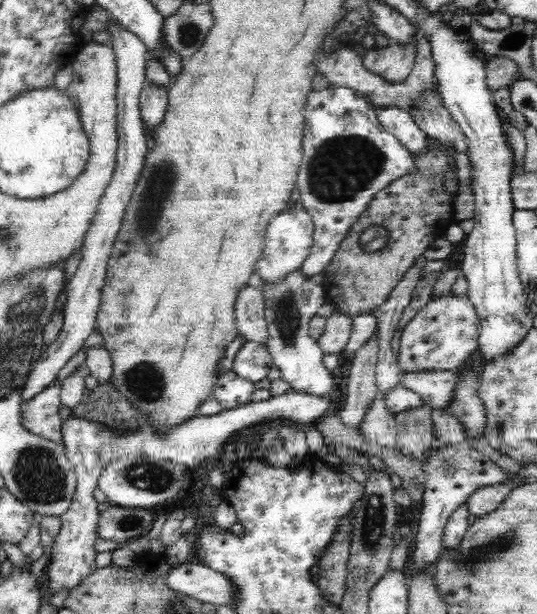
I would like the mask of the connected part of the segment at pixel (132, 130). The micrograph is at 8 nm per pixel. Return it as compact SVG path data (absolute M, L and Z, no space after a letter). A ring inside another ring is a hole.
M117 24L109 25L109 33L112 42L109 44L116 55L118 84L116 89L117 119L116 130L118 133L118 150L116 153L116 168L113 177L103 193L95 218L87 230L81 251L81 261L75 275L65 285L65 305L60 307L64 315L64 323L61 334L57 340L41 354L37 363L29 373L29 377L22 389L22 403L33 399L40 391L43 391L55 380L59 369L81 349L83 342L94 332L96 317L100 306L102 287L105 285L108 261L113 251L113 246L120 231L127 205L136 189L138 178L144 167L147 148L145 127L140 114L140 93L147 84L146 60L149 53L146 45L136 34L131 33Z

